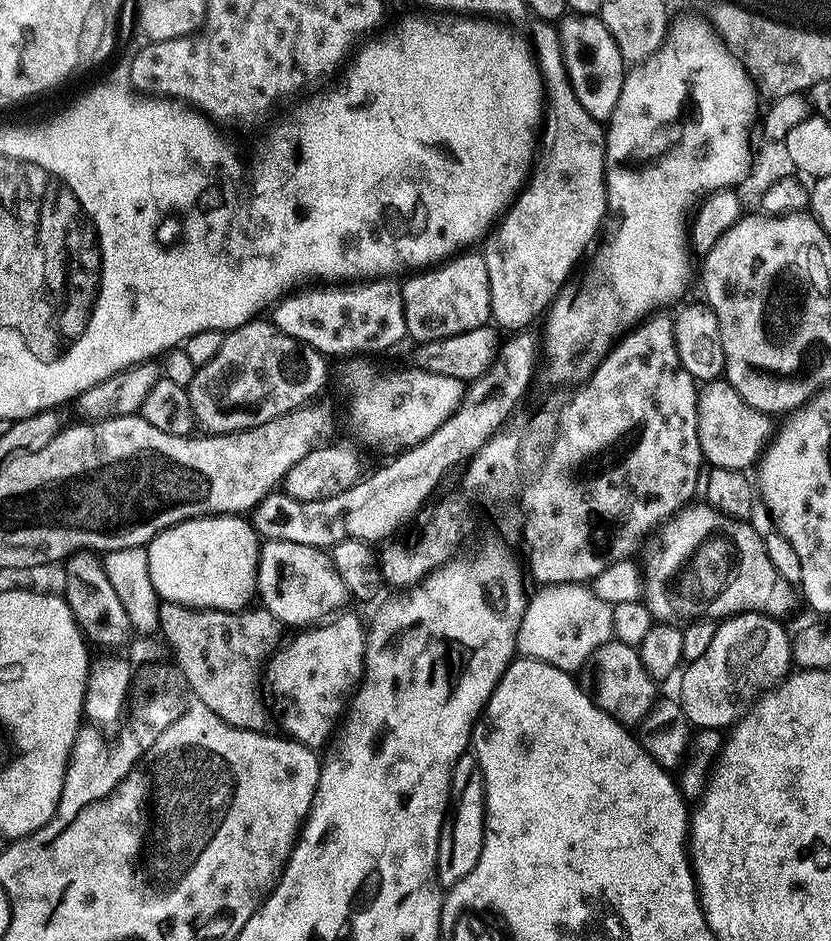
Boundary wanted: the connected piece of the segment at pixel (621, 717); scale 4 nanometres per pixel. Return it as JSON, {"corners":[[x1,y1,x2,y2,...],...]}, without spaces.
{"corners":[[609,642,600,648,594,657,596,664,596,692,594,699,596,705,606,714,610,714,625,726,636,726,649,716,652,708,658,703,656,696,657,681,642,666,642,658,637,649,629,644]]}

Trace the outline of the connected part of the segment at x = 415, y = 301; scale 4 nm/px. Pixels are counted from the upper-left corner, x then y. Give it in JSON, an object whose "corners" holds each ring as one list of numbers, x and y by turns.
{"corners":[[461,251,435,266,428,266,417,271,408,281,403,281,404,316,407,318,407,335,413,336,413,341,441,340,454,334,462,334,466,330,483,328,489,323,492,307,490,306,490,278,486,270,486,262,479,251]]}

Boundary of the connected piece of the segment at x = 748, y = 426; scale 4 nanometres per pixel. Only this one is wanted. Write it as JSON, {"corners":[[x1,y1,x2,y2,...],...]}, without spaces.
{"corners":[[719,378,705,383,699,389,696,409,700,449,712,468,748,470,752,463,753,467,761,459,773,439,774,424,772,428,768,421,771,420,769,413,751,408,727,379]]}

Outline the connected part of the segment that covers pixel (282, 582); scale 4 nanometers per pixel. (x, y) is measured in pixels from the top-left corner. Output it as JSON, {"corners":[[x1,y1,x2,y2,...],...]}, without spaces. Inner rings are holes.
{"corners":[[264,540,256,562,258,600,273,621,308,626,323,621,349,599,348,587,334,570,331,555,325,549,296,542],[336,608,336,609,335,609]]}

